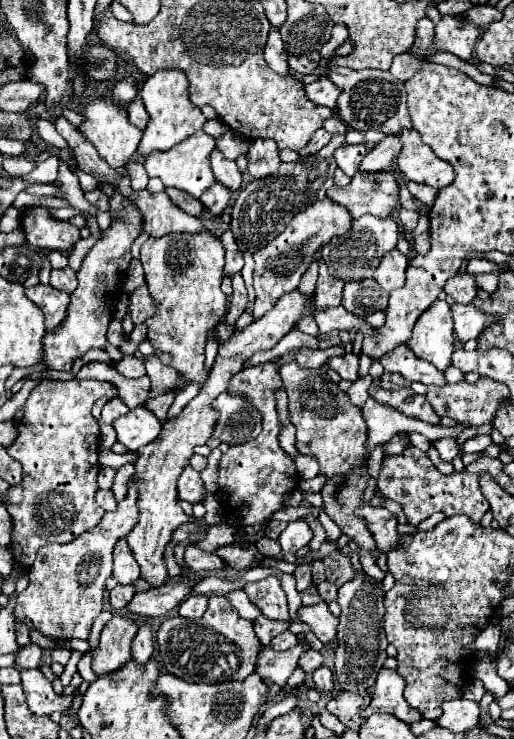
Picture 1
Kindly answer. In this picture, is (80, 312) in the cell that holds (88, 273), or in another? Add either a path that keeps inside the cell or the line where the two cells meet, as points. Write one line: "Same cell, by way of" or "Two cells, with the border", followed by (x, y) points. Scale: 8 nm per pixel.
Same cell, by way of (87, 293)

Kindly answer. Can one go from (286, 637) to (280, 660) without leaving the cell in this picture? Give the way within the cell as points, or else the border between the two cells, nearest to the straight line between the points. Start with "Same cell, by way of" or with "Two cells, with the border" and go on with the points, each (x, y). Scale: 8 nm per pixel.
Two cells, with the border (269, 646), (269, 648), (273, 649), (274, 651), (285, 651), (286, 649), (291, 649), (294, 645), (296, 645), (297, 640)

